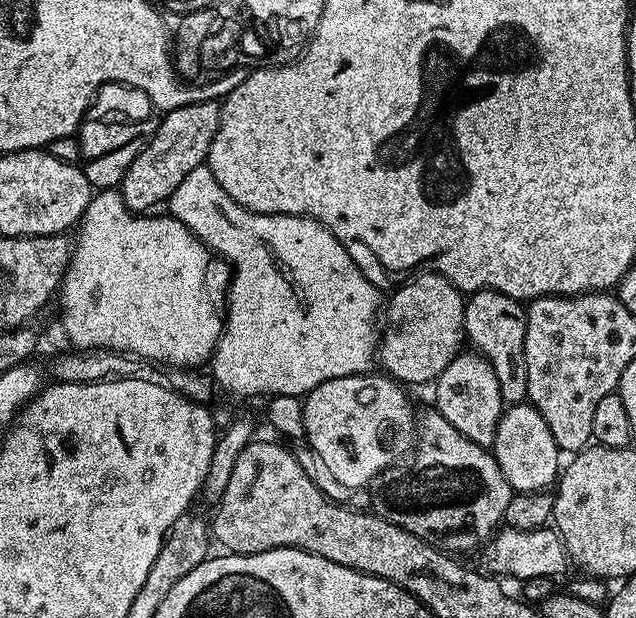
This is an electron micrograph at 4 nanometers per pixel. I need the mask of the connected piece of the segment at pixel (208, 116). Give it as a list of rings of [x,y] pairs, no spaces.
[[[194,101],[192,105],[182,105],[176,109],[166,110],[162,114],[157,131],[151,136],[150,143],[147,144],[133,159],[129,171],[125,171],[123,181],[118,185],[118,190],[123,196],[123,202],[127,208],[136,215],[146,214],[154,205],[162,206],[177,191],[181,179],[193,171],[193,167],[204,164],[207,160],[207,152],[213,143],[213,135],[217,135],[219,126],[219,105],[215,101]]]

